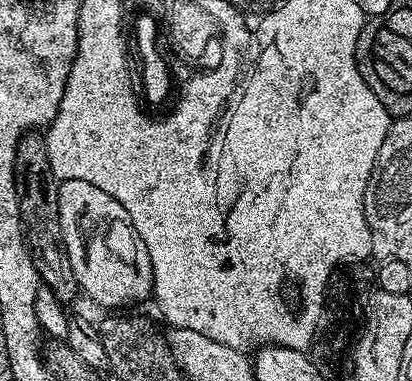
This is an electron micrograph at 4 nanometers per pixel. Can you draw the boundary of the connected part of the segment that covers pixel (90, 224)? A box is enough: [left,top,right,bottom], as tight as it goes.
[58,179,154,309]

